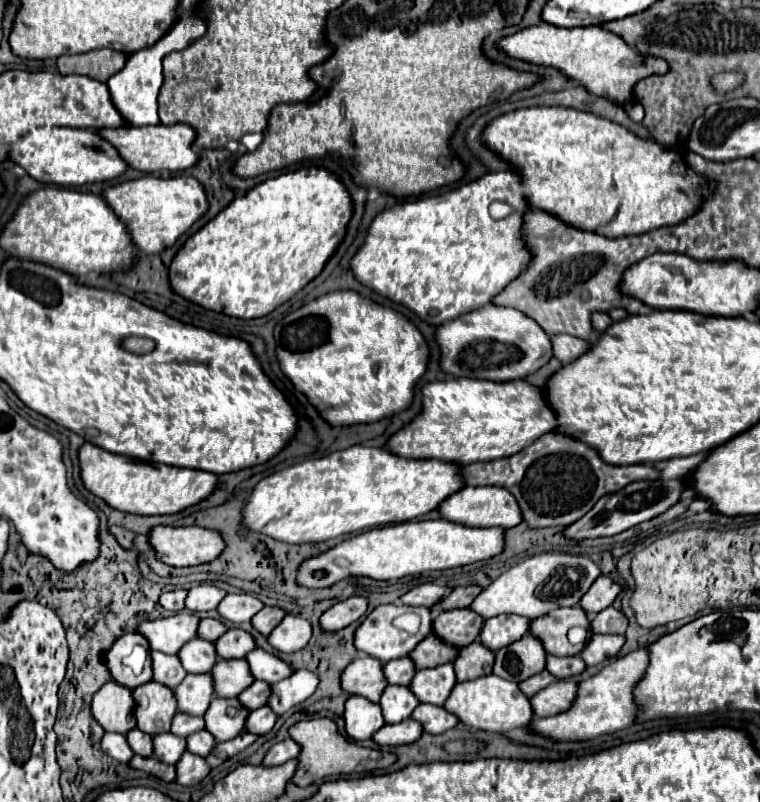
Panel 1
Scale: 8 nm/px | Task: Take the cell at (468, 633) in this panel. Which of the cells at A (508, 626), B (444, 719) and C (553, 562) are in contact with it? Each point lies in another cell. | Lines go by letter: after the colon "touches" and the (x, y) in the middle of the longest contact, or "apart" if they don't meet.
A: touches (480, 629)
B: apart
C: touches (476, 613)

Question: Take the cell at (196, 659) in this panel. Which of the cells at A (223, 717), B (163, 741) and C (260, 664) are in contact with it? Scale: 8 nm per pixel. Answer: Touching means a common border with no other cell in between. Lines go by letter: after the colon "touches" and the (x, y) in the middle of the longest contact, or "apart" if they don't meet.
A: apart
B: apart
C: apart

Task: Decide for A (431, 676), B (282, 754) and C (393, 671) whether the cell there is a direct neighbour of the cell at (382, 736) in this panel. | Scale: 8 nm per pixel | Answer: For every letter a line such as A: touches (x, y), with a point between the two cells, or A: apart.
A: apart
B: apart
C: apart

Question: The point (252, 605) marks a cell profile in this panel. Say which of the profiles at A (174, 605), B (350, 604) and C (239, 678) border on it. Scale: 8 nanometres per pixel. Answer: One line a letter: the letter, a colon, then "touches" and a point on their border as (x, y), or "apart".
A: apart
B: apart
C: apart

